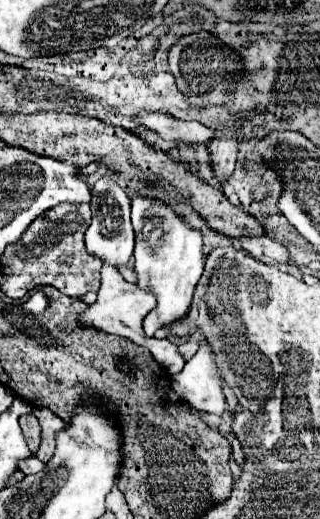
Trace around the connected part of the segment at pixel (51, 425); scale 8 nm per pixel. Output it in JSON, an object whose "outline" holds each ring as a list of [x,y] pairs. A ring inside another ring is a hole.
{"outline":[[[35,407],[33,415],[39,419],[39,425],[41,425],[41,447],[35,455],[43,463],[47,463],[55,451],[55,433],[59,431],[59,417],[43,407]]]}

